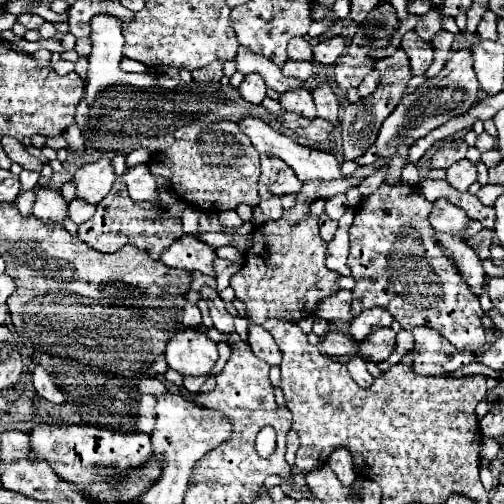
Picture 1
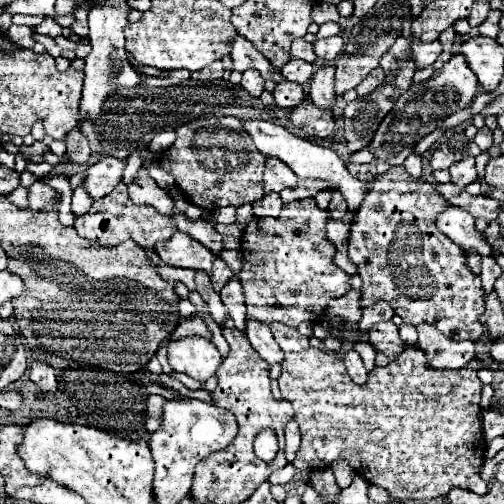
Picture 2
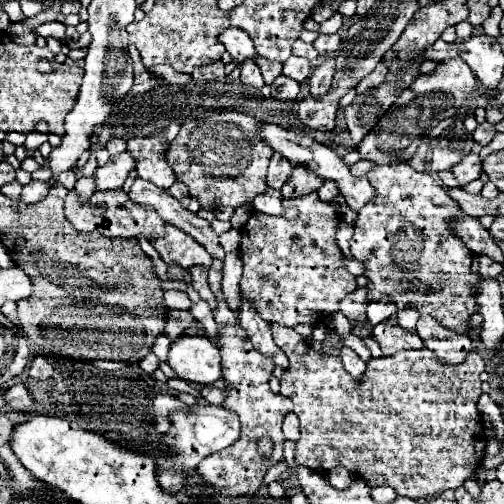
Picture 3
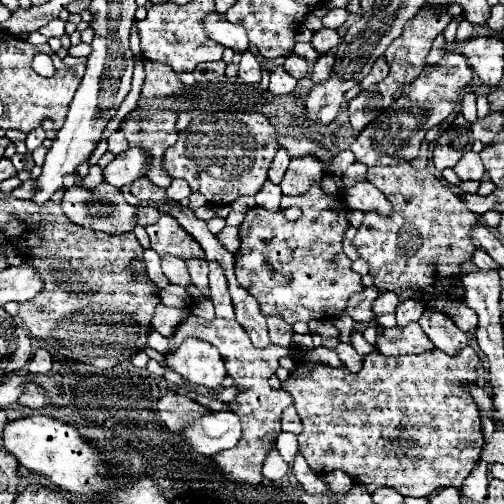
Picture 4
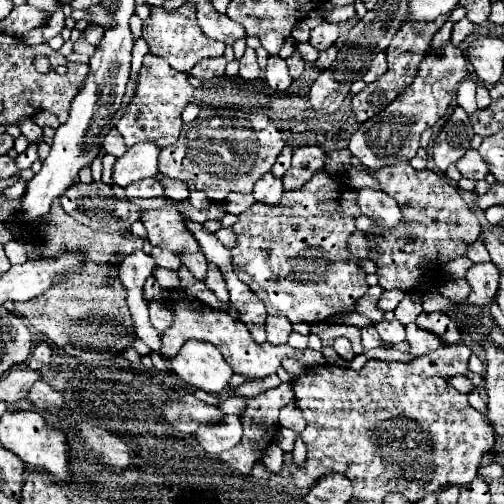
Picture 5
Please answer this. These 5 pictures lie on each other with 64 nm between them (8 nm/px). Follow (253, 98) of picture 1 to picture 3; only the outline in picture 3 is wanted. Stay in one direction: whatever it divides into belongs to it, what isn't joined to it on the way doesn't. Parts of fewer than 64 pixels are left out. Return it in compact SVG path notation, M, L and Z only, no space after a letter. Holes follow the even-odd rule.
M246 62L246 64L242 64L240 66L240 70L242 70L242 76L240 76L240 80L244 82L244 84L248 84L248 86L254 86L254 88L262 88L264 86L264 80L262 80L262 74L260 74L260 68L254 64L254 62Z

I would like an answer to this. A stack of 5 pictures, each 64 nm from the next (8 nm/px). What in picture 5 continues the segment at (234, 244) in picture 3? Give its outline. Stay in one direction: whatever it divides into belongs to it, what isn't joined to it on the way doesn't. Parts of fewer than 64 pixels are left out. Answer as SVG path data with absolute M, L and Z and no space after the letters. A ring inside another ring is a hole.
M220 228L220 230L216 232L216 238L218 238L228 250L236 244L236 234L232 232L232 228Z

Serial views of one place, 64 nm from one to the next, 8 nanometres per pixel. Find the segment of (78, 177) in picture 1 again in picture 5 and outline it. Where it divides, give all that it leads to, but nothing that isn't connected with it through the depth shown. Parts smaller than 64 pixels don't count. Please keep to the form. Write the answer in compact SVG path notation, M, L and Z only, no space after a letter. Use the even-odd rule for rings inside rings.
M140 142L128 148L112 166L112 184L124 188L136 180L154 176L158 172L158 154L160 148L152 142Z

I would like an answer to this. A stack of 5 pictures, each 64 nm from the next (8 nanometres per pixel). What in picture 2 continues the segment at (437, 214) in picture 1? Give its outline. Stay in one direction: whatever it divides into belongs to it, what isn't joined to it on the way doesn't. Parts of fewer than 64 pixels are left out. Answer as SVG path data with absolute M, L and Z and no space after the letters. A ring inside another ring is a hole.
M446 208L440 216L436 216L436 228L462 248L476 250L480 256L492 256L490 244L474 228L474 216L462 208Z

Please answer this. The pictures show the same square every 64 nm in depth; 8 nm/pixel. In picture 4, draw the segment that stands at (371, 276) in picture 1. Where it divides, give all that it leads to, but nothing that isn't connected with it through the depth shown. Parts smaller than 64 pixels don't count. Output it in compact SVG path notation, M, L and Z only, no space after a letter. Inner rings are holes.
M410 162L368 168L366 178L392 204L390 216L366 212L352 238L352 246L370 266L378 294L394 292L400 302L436 302L440 298L464 304L462 296L452 290L462 285L461 278L466 274L460 266L472 260L474 246L468 234L476 226L478 216L468 212L464 202L442 180L428 170L412 168Z

